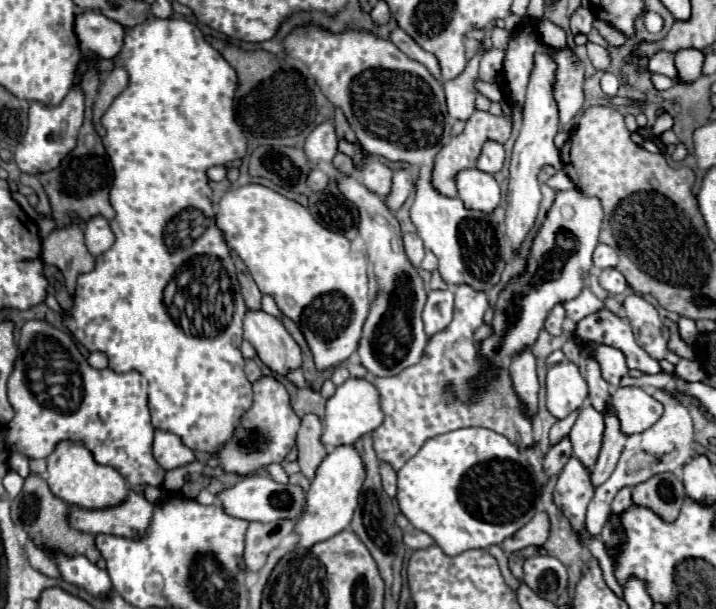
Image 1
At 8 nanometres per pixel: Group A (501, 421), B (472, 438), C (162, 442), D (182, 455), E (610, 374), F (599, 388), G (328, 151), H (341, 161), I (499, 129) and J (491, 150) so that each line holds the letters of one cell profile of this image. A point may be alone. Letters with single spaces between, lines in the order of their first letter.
A
B
C D
E
F
G
H
I
J

